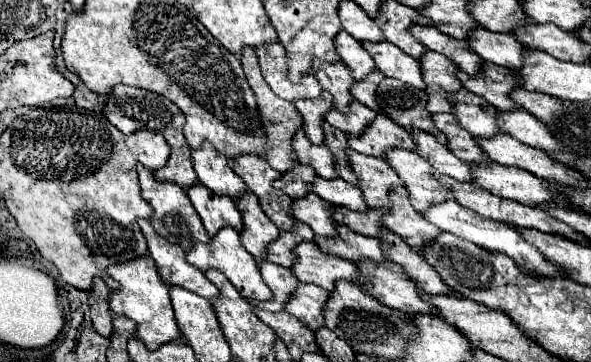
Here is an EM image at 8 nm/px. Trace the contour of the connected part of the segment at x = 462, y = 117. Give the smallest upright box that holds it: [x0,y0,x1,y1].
[451,89,503,137]

